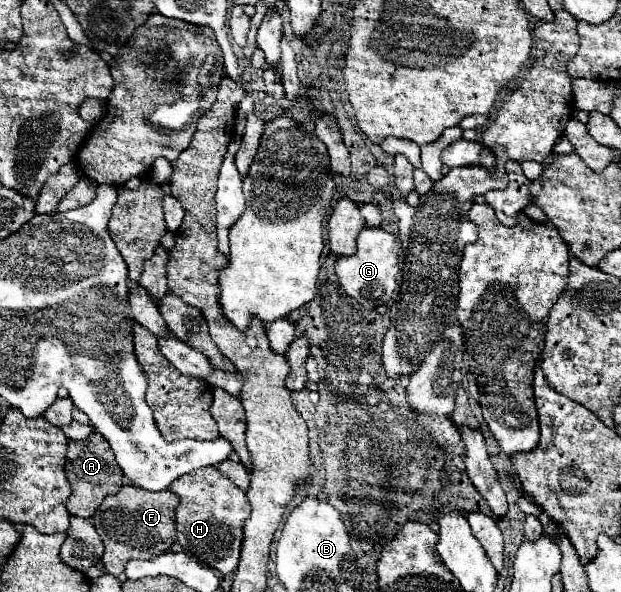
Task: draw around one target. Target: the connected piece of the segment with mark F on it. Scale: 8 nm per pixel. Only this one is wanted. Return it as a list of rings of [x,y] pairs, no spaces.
[[[122,486],[118,494],[106,496],[90,522],[96,526],[106,550],[102,556],[104,570],[112,576],[124,572],[128,560],[152,560],[170,550],[176,542],[174,514],[180,500],[172,490],[148,492],[138,486]]]

